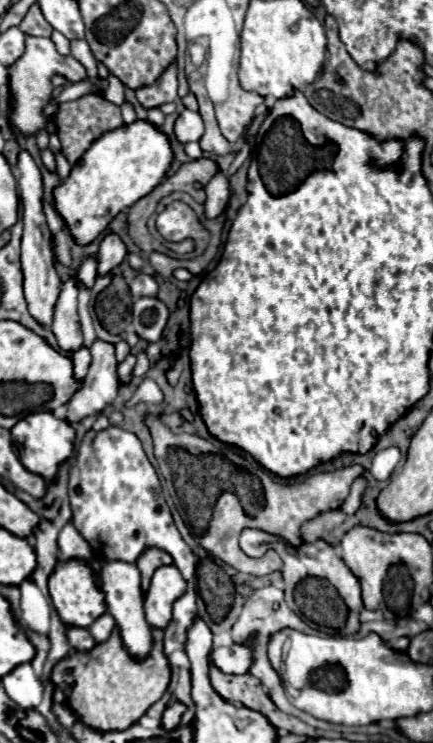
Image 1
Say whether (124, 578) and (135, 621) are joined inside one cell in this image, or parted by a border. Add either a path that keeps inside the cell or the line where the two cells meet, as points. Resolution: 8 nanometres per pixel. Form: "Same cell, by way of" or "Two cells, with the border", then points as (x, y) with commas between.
Same cell, by way of (134, 600)

